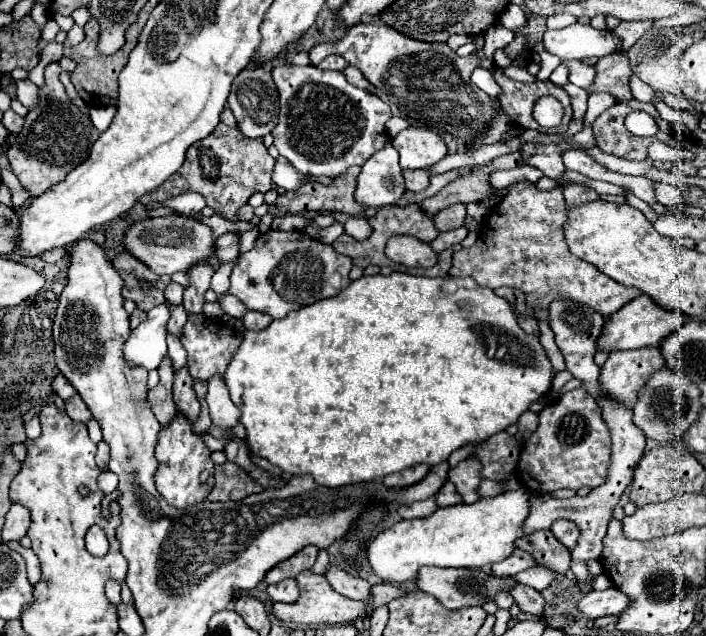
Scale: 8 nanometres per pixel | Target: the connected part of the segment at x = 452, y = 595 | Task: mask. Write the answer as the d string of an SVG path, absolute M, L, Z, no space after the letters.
M421 567L417 575L417 587L429 595L433 595L447 609L463 609L469 605L483 605L493 601L497 591L509 591L515 585L515 579L493 577L483 569L455 569L455 567Z

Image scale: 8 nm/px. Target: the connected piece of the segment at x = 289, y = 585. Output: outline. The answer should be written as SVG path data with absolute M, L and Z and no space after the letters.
M295 579L289 581L279 581L275 585L267 587L267 595L271 601L281 601L281 603L293 603L299 597L299 587Z

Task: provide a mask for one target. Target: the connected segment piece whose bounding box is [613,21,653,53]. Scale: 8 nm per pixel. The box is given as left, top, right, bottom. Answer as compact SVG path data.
M621 21L613 33L621 39L621 51L629 51L643 33L647 33L653 27L653 21Z

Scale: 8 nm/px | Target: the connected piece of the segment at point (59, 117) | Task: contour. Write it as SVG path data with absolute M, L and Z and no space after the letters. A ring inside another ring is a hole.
M59 63L45 67L45 85L39 87L39 103L27 113L25 127L17 135L17 141L7 151L13 173L31 195L41 195L49 187L65 179L65 175L89 157L89 149L99 139L99 131L93 127L89 115L85 115L67 97L61 81Z

